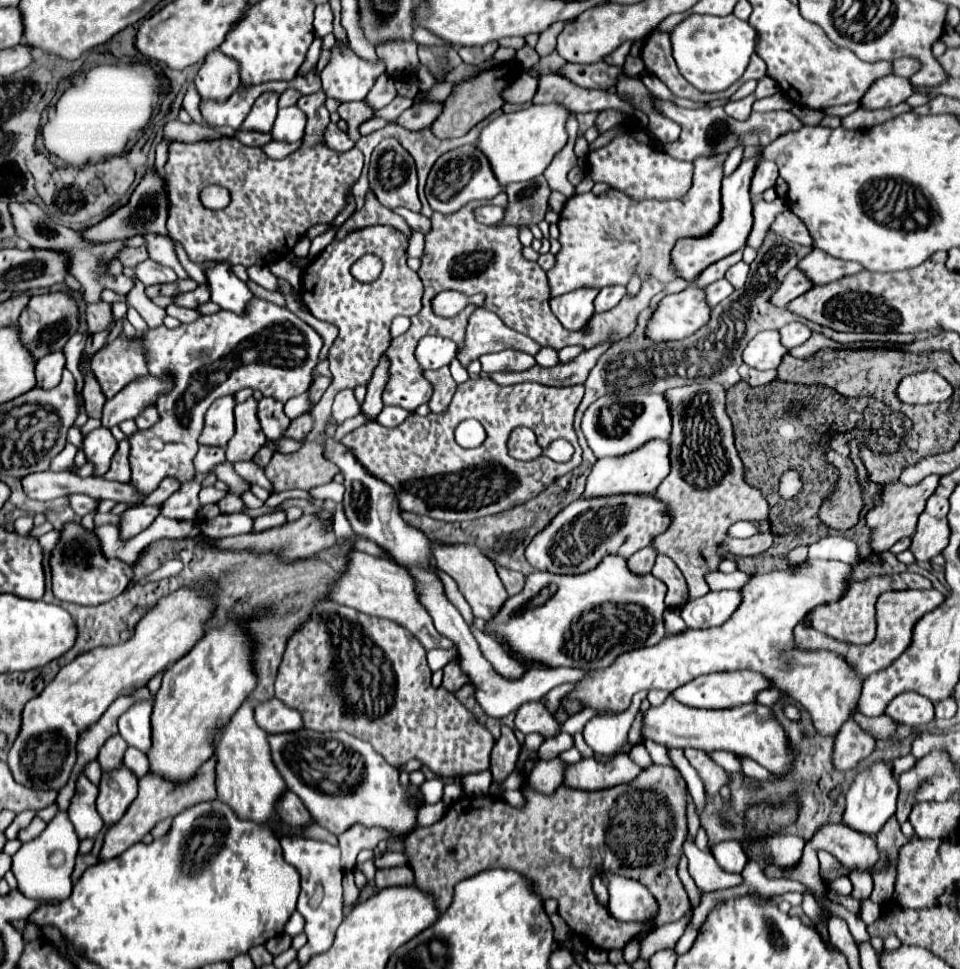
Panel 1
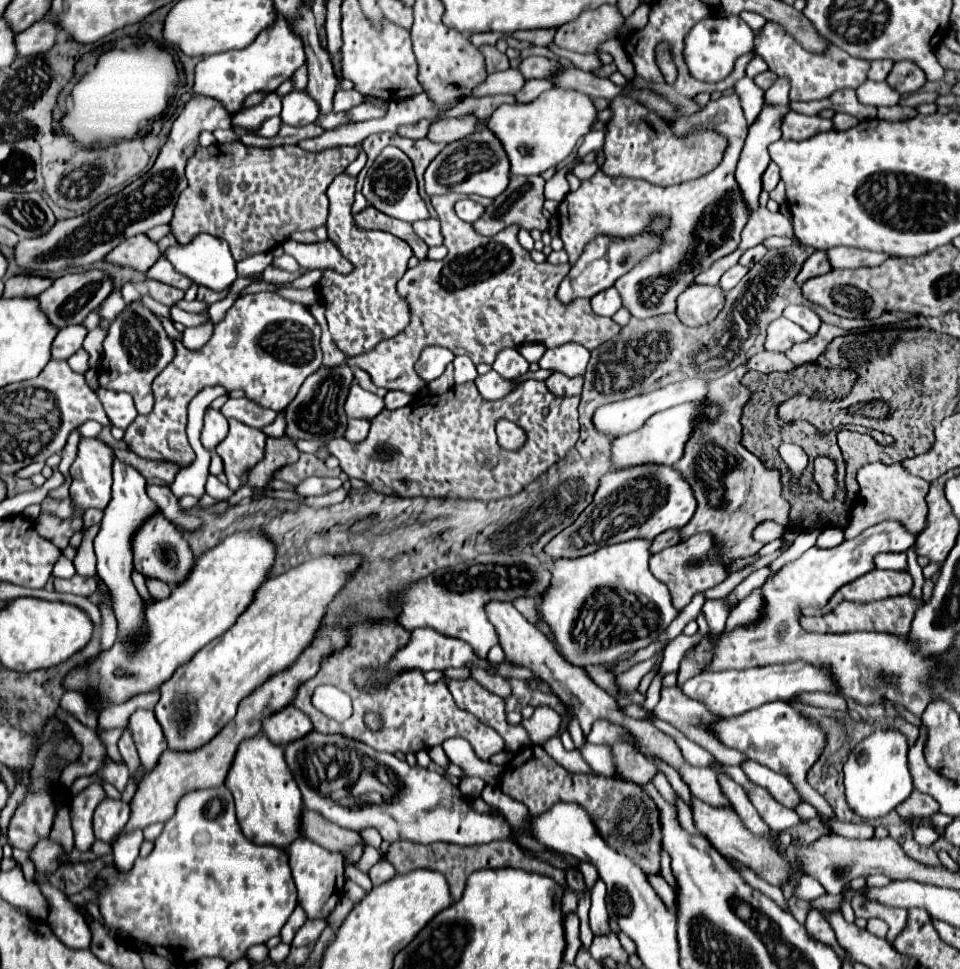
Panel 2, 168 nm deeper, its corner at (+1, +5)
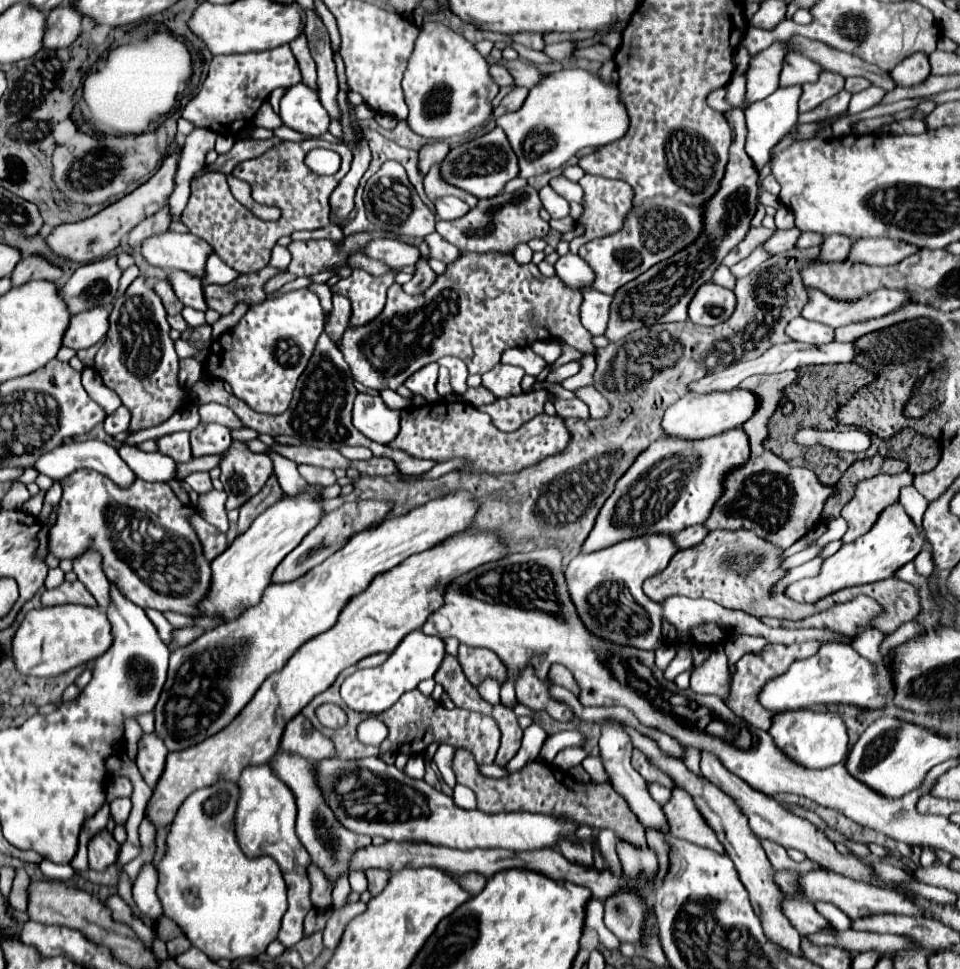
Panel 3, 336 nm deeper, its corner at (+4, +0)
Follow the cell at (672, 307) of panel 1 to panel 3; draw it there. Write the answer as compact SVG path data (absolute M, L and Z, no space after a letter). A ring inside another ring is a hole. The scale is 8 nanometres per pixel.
M705 283L689 305L689 319L697 325L719 325L735 311L735 293L727 287Z

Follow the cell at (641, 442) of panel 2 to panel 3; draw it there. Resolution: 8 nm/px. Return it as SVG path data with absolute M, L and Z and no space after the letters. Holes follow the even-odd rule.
M749 389L731 391L711 391L711 393L687 393L675 405L665 411L663 429L667 435L677 437L711 437L711 433L723 433L723 429L733 429L743 425L759 409L759 397Z

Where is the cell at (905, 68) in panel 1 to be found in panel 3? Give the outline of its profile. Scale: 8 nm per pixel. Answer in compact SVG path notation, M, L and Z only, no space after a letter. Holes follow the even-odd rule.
M863 77L845 79L845 91L849 91L849 93L859 93L859 91L863 91L867 87L869 87L869 81L865 81Z

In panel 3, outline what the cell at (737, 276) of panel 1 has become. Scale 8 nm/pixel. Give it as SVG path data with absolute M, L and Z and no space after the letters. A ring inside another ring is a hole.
M791 227L791 229L777 229L773 233L773 237L767 241L767 249L771 249L771 253L781 253L781 251L787 251L787 249L793 249L797 239L799 239L801 231L797 227Z

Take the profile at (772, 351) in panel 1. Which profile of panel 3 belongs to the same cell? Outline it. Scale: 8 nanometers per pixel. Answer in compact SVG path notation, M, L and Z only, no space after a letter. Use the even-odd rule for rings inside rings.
M797 317L789 323L787 327L787 335L793 341L803 341L803 343L811 343L811 345L823 345L823 343L831 343L835 339L835 329L817 321L809 321L803 317Z

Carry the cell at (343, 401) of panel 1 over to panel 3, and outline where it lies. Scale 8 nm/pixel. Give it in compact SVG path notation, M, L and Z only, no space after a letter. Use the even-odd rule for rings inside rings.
M359 393L355 399L355 407L353 407L353 425L369 439L377 441L377 443L389 443L393 441L393 437L399 435L399 419L401 419L401 411L389 409L379 395L371 397L371 395L363 395Z

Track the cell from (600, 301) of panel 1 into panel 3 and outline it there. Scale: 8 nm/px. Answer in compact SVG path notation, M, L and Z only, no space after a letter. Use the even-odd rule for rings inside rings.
M595 289L583 291L581 323L591 335L603 335L605 333L611 301L613 301L613 297L605 295L601 291L595 291Z

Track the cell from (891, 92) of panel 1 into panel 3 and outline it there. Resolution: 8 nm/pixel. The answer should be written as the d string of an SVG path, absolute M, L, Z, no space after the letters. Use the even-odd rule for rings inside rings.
M913 53L891 71L891 77L895 79L899 87L909 87L909 85L917 85L925 81L929 71L931 71L929 57L925 53Z

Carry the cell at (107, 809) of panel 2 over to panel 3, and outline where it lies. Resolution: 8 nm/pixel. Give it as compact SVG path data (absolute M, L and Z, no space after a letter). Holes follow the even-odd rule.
M109 831L99 833L89 843L89 867L95 871L105 871L109 865L117 861L119 843L113 839Z

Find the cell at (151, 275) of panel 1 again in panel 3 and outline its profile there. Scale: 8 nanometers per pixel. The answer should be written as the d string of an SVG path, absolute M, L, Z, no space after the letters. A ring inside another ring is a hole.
M171 271L169 281L173 281L173 289L185 307L193 307L199 311L209 309L207 301L205 301L201 277L195 277L195 275L185 273L185 271Z

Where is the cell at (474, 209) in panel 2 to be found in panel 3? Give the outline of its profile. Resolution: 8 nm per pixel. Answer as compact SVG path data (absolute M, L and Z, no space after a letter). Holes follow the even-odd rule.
M449 195L437 199L433 205L435 205L435 213L439 215L439 219L447 219L447 221L451 221L453 217L461 217L469 211L467 203L463 203L457 197L449 197Z

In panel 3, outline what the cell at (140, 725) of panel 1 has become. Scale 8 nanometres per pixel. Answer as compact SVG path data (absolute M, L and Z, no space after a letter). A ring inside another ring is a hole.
M155 733L143 735L139 745L139 755L137 755L137 767L151 789L155 789L165 769L165 757L167 757L167 749L157 735Z

